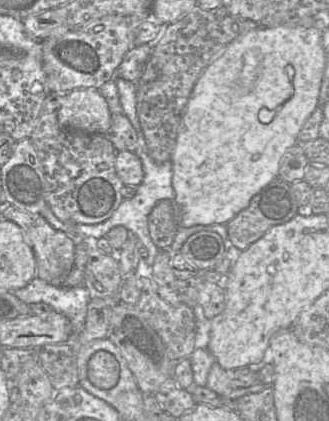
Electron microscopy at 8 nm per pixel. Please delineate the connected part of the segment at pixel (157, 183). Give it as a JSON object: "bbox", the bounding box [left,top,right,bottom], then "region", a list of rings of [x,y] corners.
{"bbox":[40,146,175,265],"region":[[[138,146],[135,154],[139,157],[142,163],[144,178],[142,183],[137,187],[136,194],[133,198],[123,200],[118,208],[114,211],[109,219],[102,223],[93,224],[93,225],[77,225],[77,224],[65,224],[60,221],[49,208],[46,206],[40,215],[45,218],[45,220],[56,230],[62,231],[66,233],[68,236],[72,238],[86,238],[92,237],[95,239],[105,238],[106,235],[110,230],[115,227],[123,226],[126,228],[130,234],[134,234],[142,243],[142,245],[148,251],[148,257],[146,258],[146,262],[149,265],[154,264],[154,260],[156,255],[159,252],[159,248],[153,243],[149,228],[148,228],[148,216],[154,206],[160,200],[171,200],[174,201],[175,199],[175,192],[172,186],[172,177],[173,177],[173,170],[172,170],[172,162],[168,161],[162,164],[156,164],[152,161],[152,159],[147,154],[147,151],[142,151],[140,146]]]}

